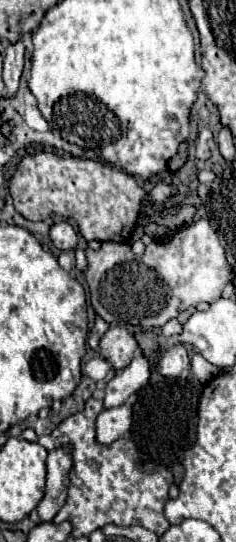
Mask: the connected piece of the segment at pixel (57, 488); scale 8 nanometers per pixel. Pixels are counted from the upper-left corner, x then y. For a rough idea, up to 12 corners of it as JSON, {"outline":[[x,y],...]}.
{"outline":[[67,448],[49,450],[47,488],[37,506],[41,522],[53,522],[67,498]]}

